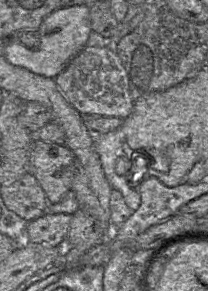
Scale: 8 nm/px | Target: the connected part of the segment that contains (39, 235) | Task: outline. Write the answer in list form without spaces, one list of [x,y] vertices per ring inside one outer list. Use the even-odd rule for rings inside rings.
[[[45,213],[28,222],[25,241],[65,248],[71,219],[72,215],[70,214]]]

